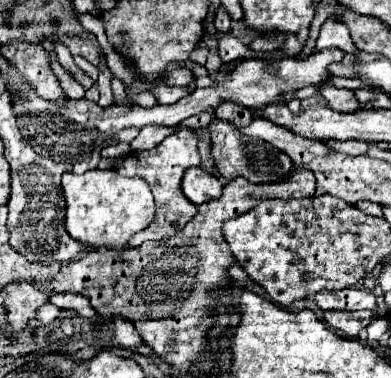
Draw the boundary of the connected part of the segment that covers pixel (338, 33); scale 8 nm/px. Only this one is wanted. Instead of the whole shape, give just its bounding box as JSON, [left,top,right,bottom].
[314,17,354,53]

